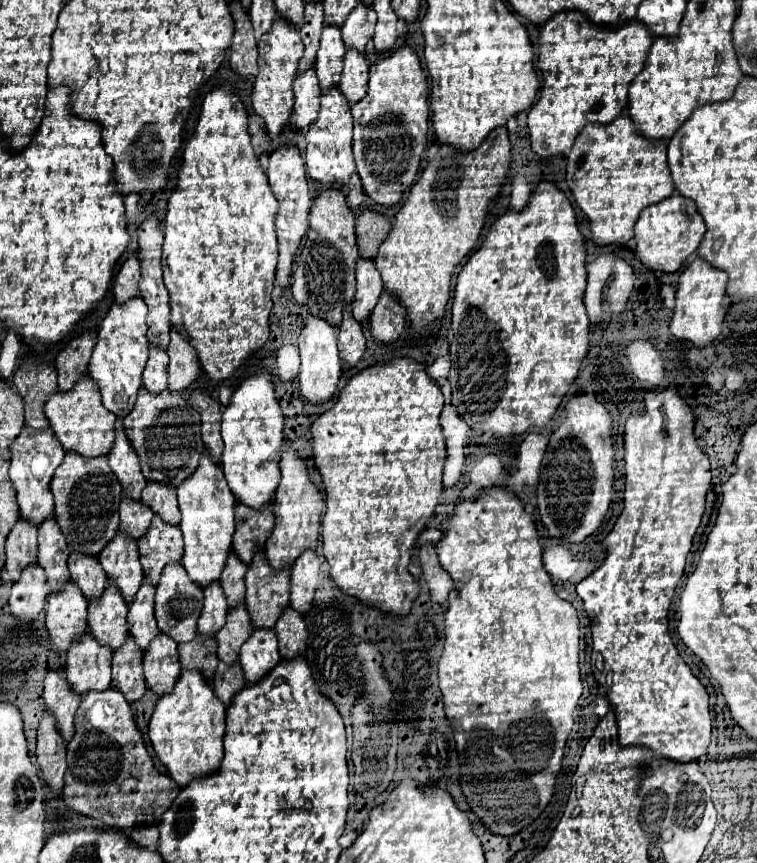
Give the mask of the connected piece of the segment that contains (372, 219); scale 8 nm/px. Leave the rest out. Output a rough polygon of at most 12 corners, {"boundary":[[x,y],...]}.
{"boundary":[[370,209],[356,217],[362,259],[374,259],[390,233],[384,215]]}

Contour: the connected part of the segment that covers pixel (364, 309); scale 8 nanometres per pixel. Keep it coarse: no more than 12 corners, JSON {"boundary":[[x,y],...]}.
{"boundary":[[372,261],[356,263],[358,323],[368,319],[384,291]]}

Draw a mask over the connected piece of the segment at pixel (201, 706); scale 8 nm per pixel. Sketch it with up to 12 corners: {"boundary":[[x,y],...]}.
{"boundary":[[184,671],[148,725],[178,787],[218,771],[224,715]]}

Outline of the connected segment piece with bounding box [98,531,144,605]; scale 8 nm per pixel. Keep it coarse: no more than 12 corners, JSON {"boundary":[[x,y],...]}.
{"boundary":[[118,531],[100,553],[108,581],[130,605],[144,579],[138,543]]}

